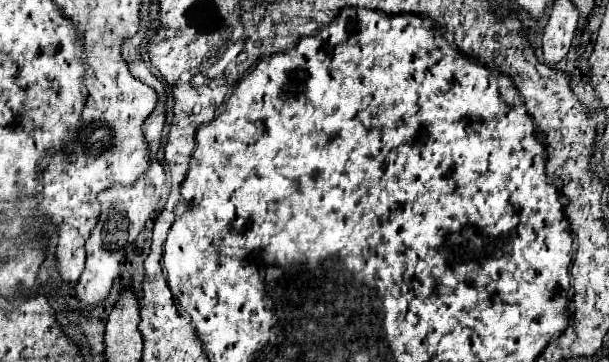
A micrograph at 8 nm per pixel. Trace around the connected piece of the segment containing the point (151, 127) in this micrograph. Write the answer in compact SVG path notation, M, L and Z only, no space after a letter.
M122 43L122 57L126 59L130 73L158 93L158 103L156 103L150 119L146 119L146 127L144 127L146 143L150 147L150 171L146 171L146 175L142 175L142 181L138 179L138 183L132 183L130 187L122 187L122 185L114 183L114 187L106 187L104 191L98 193L98 201L100 201L102 211L100 211L96 227L90 233L90 239L86 241L86 253L88 253L86 269L80 275L80 281L76 283L78 299L84 301L84 303L98 303L98 301L108 297L110 287L112 287L112 283L114 283L114 279L118 277L118 271L120 271L120 263L122 263L122 257L124 257L124 247L126 247L126 243L132 243L138 237L138 233L144 229L146 221L152 219L152 215L156 213L158 199L160 199L160 193L162 193L162 185L164 185L164 179L166 179L162 165L156 161L158 141L160 141L162 127L164 127L166 91L164 91L162 83L148 71L144 59L142 57L132 57L132 47L126 47L126 43Z

